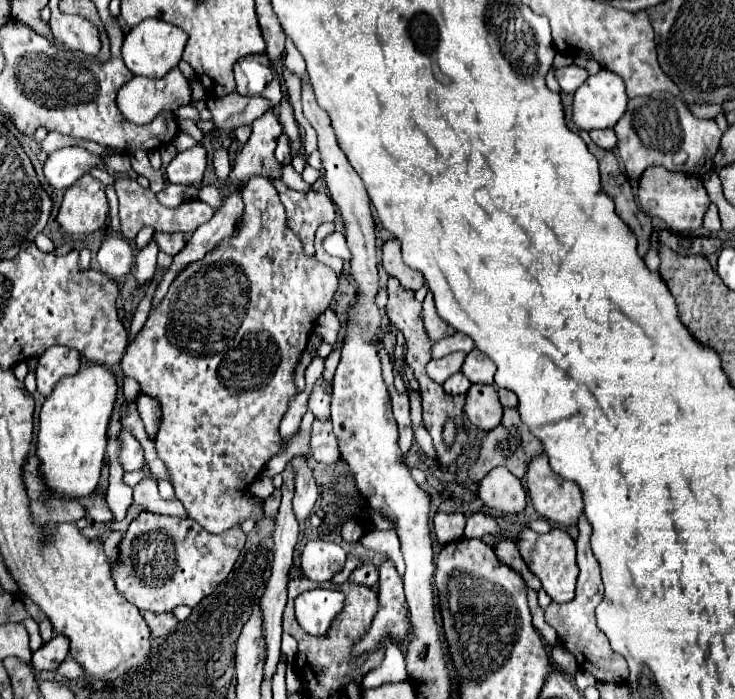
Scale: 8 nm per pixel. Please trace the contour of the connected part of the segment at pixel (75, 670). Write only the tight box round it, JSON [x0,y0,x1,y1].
[56,655,82,681]

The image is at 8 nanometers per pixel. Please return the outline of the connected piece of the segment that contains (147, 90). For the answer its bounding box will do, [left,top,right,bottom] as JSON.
[116,67,192,125]

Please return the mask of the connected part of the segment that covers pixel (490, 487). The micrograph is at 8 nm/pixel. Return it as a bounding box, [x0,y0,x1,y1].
[480,467,528,515]

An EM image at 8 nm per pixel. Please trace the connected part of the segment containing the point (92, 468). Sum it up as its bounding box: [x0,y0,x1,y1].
[38,365,116,497]

